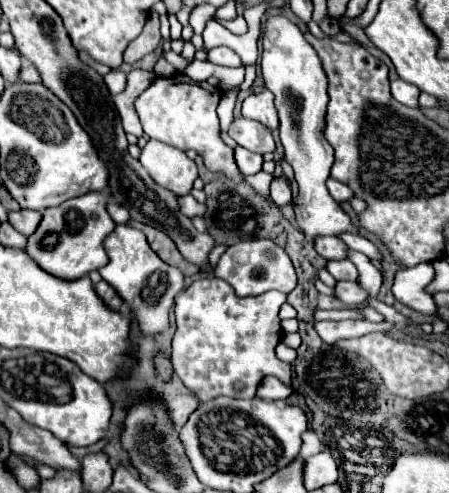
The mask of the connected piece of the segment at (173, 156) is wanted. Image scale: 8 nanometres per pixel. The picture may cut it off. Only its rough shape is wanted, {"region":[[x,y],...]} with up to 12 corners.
{"region":[[150,140],[140,156],[156,184],[190,194],[198,168],[184,150]]}

